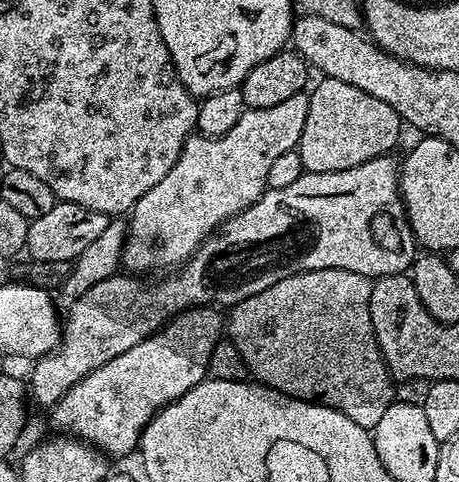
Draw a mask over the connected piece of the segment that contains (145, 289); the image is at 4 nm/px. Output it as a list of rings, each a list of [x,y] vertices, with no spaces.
[[[385,156],[366,160],[366,164],[358,164],[342,172],[305,172],[286,188],[265,190],[257,202],[213,232],[183,266],[167,275],[168,280],[164,282],[141,285],[139,277],[124,272],[96,282],[94,287],[71,301],[68,320],[66,318],[63,323],[61,342],[56,349],[31,365],[33,368],[28,379],[31,399],[45,408],[55,406],[78,380],[107,361],[122,356],[127,349],[149,338],[184,310],[193,310],[196,306],[231,308],[270,288],[270,284],[278,284],[278,280],[286,280],[286,276],[307,270],[345,270],[369,280],[405,273],[418,256],[418,243],[404,210],[404,198],[400,195],[400,167],[394,159]]]

